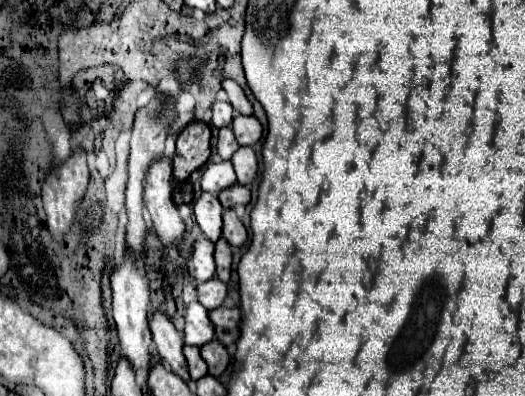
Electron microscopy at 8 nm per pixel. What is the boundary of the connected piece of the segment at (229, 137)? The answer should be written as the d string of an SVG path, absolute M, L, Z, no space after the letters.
M225 126L223 130L219 130L219 142L217 142L217 152L223 160L229 160L233 156L233 152L239 148L233 130L229 126Z

